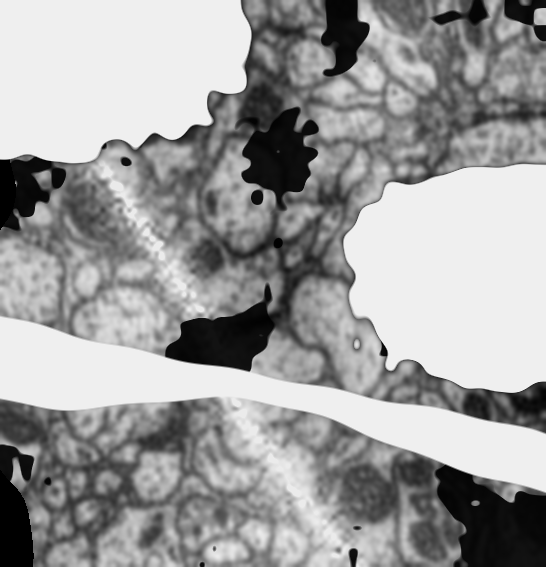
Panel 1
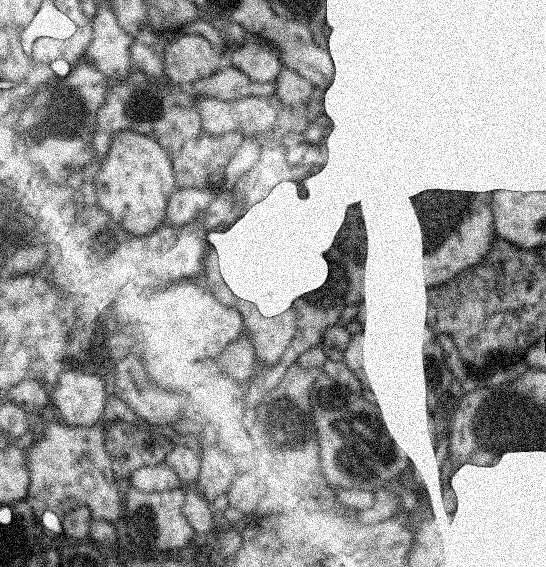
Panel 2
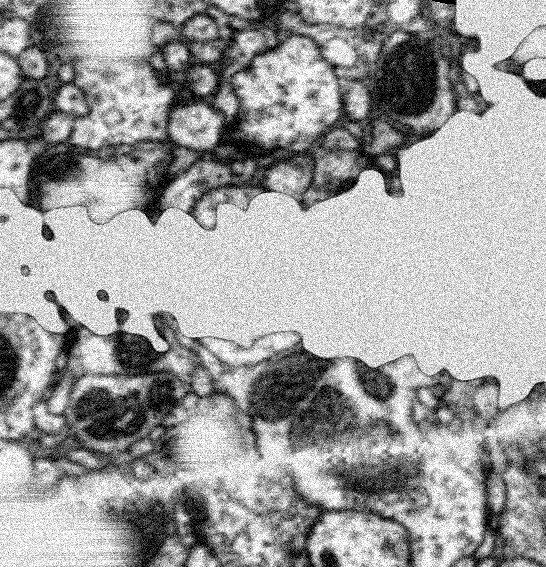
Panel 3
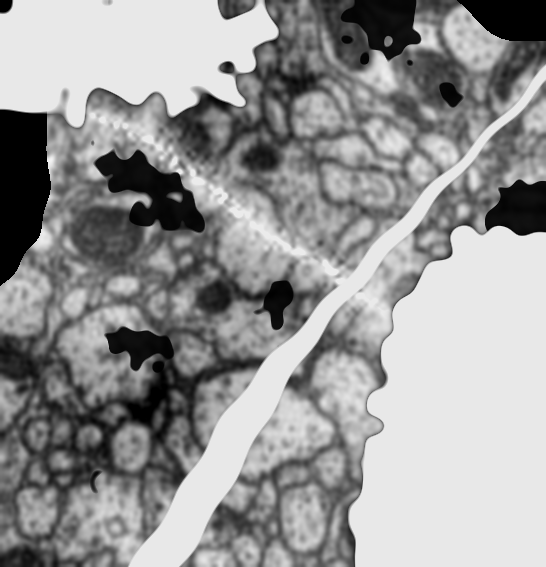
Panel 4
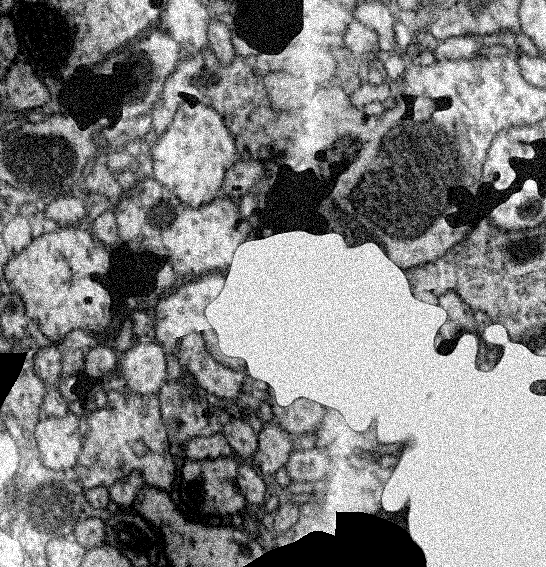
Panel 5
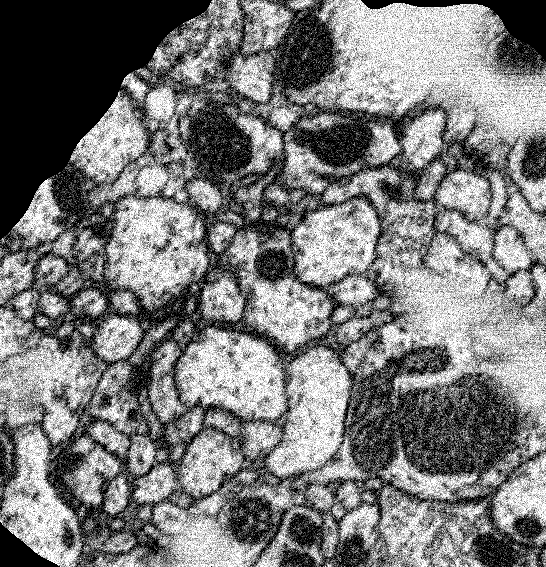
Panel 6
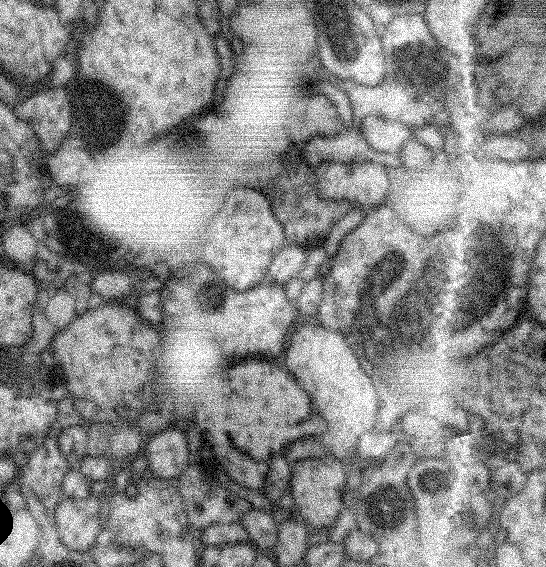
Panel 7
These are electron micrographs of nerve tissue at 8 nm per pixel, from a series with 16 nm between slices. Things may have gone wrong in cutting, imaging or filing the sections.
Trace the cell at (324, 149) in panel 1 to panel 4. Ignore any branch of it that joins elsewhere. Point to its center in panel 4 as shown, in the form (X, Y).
(289, 175)

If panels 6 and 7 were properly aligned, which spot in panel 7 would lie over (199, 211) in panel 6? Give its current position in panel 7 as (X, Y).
(118, 301)

